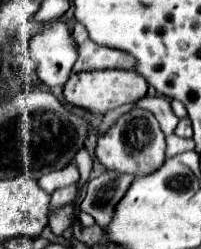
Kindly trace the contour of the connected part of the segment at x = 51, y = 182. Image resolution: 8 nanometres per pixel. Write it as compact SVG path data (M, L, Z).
M68 164L68 168L62 168L62 170L54 170L54 172L50 172L50 174L44 174L44 176L38 180L38 184L40 184L48 194L52 194L54 190L68 186L68 184L74 182L74 180L78 180L78 168L76 168L76 164Z

